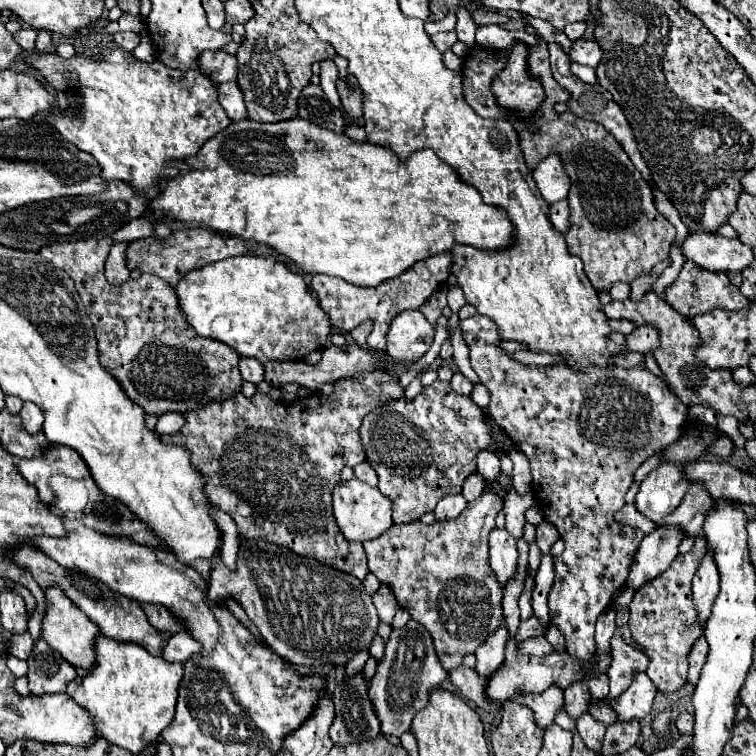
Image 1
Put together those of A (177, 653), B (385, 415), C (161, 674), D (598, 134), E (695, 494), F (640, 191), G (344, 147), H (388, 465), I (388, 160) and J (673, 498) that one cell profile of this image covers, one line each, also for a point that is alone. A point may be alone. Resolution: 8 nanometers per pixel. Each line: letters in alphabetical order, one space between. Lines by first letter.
A
B H
C
D F
E
G I
J

